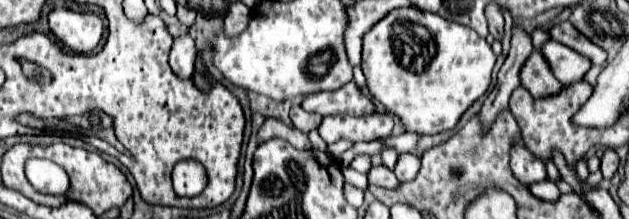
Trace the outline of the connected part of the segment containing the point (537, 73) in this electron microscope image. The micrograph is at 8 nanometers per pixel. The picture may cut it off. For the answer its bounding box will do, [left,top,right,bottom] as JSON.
[521,30,565,98]

